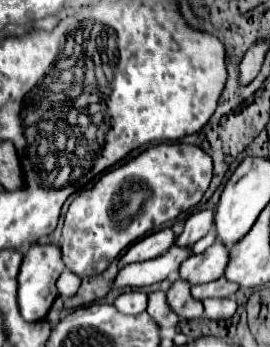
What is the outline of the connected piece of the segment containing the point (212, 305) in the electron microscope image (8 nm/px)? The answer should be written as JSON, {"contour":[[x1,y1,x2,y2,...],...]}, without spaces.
{"contour":[[226,297,226,299,206,299,204,301,204,315,206,319,218,321,218,319,230,319,234,315,236,307,234,307,234,299]]}

